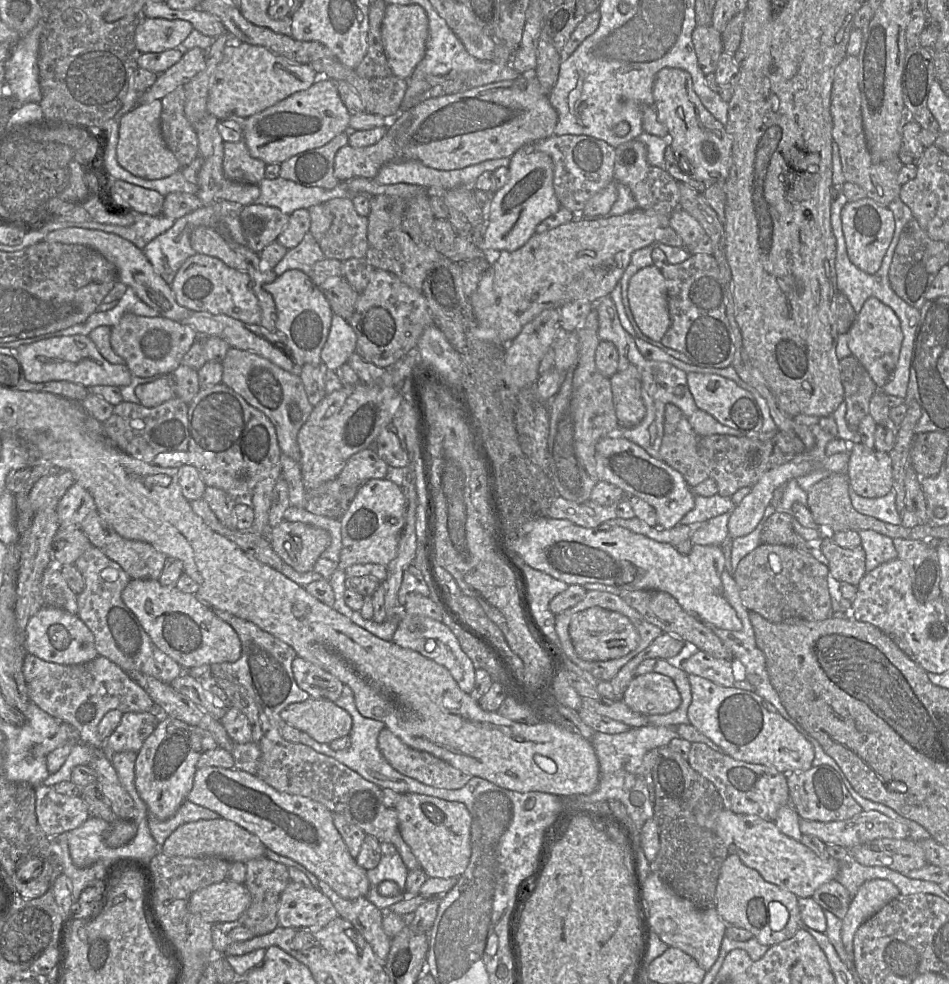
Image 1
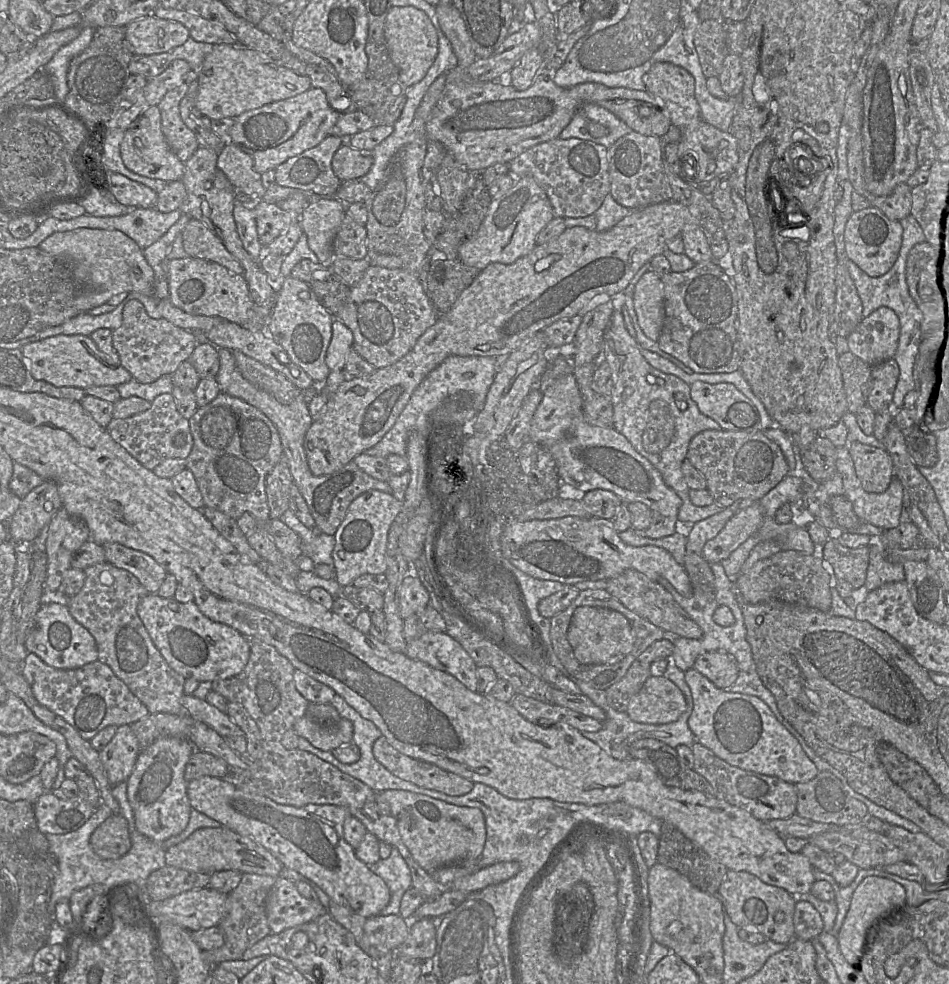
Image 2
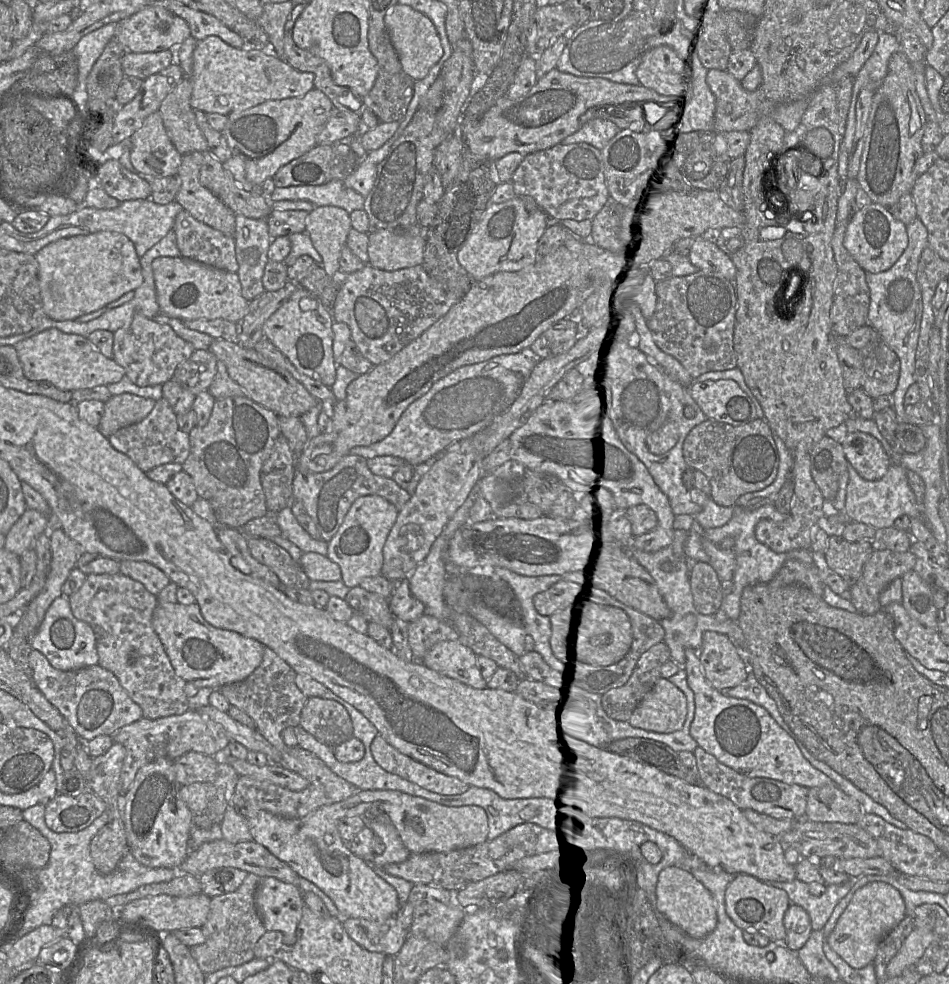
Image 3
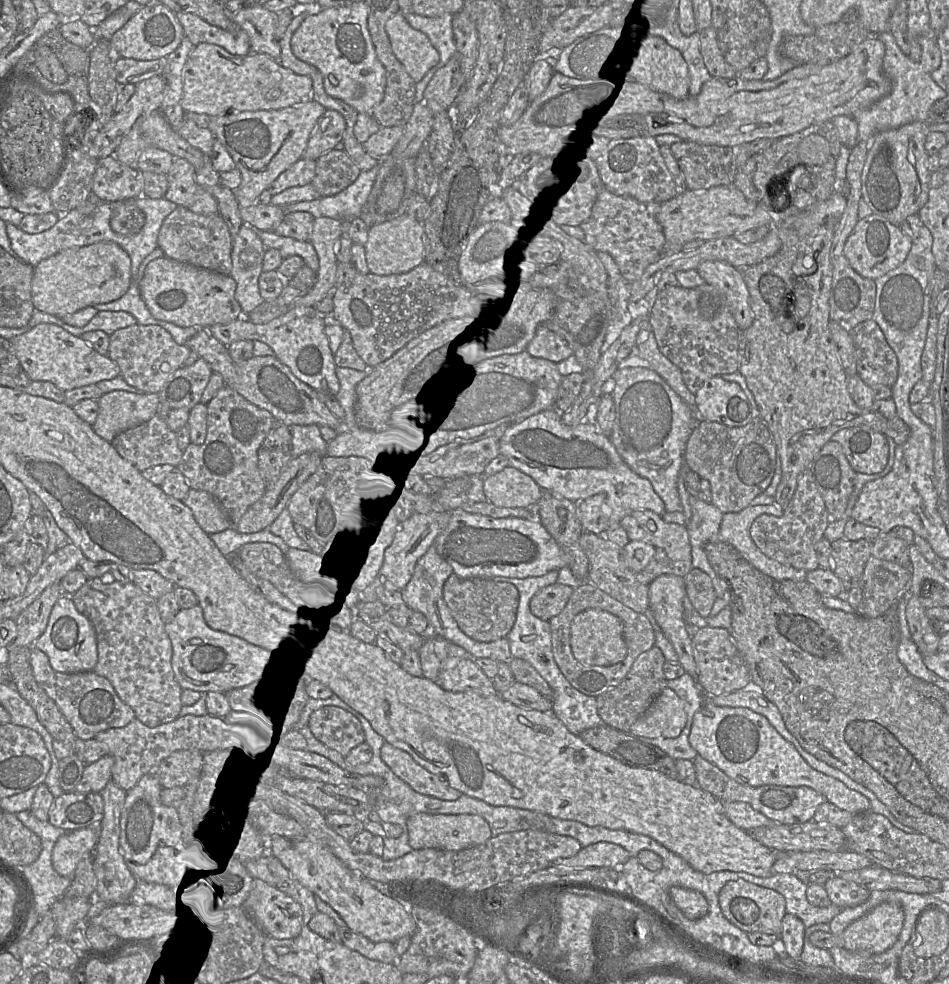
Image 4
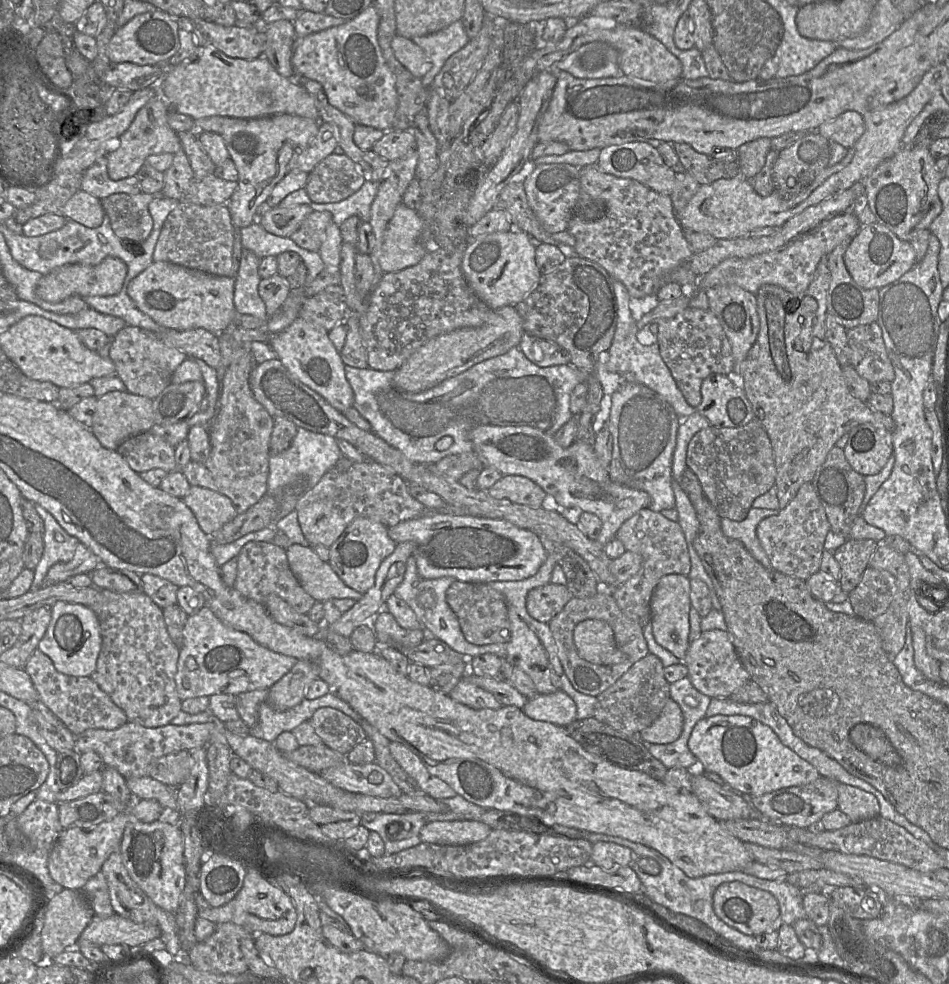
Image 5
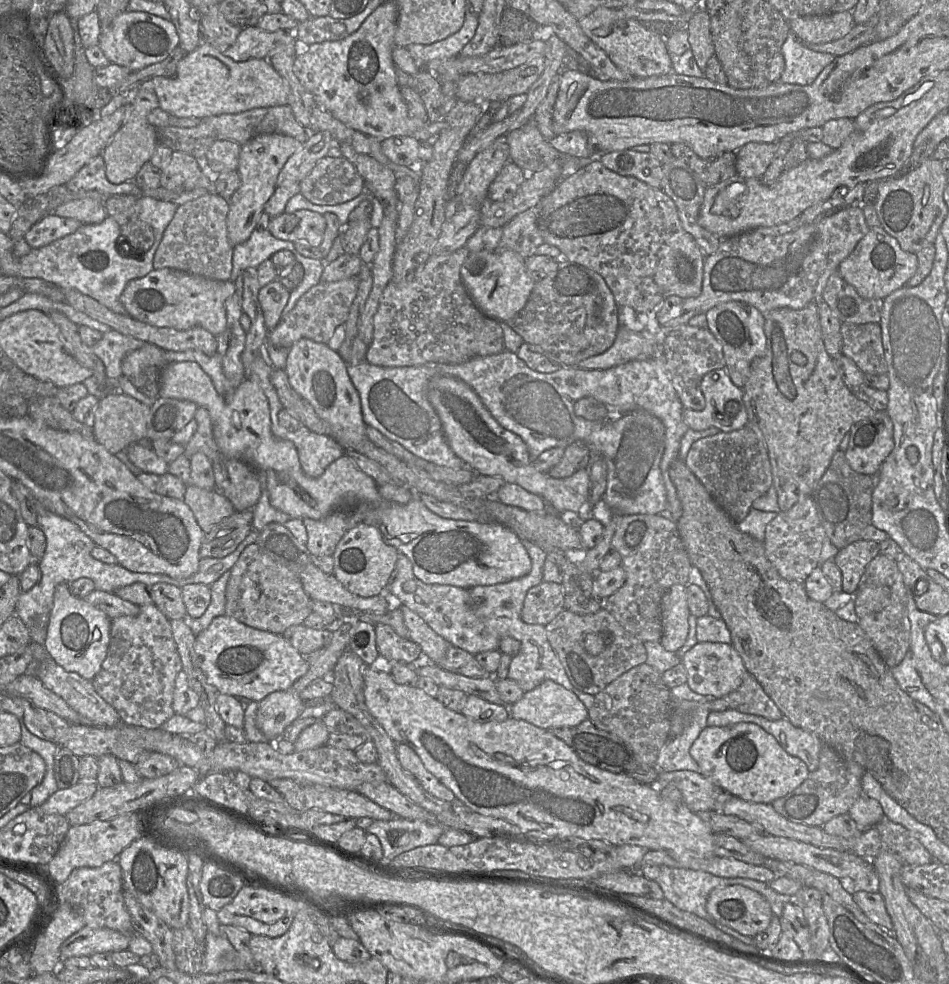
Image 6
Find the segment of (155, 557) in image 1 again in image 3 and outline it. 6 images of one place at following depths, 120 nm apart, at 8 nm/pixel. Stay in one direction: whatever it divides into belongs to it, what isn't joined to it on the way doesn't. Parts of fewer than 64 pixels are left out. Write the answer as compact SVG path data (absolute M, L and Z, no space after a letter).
M123 560L119 564L121 574L142 583L155 596L171 582L162 570L149 562Z

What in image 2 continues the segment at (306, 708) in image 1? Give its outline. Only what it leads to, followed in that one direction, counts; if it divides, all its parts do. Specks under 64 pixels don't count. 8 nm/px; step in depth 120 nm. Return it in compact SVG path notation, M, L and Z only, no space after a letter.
M305 715L296 721L293 730L323 751L331 752L353 741L353 724L345 718L341 718L334 724L323 725Z

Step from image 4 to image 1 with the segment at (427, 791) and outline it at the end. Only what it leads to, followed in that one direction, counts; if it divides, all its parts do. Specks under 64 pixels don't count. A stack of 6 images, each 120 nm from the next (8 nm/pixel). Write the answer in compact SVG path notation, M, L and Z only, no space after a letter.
M386 727L380 731L377 742L382 755L395 770L422 784L460 789L473 777L428 752L409 747Z

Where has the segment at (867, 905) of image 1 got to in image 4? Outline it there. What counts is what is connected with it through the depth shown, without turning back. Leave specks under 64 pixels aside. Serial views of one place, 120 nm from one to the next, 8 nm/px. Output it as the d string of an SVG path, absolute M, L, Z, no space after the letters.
M883 902L873 910L851 923L841 935L831 932L813 932L809 941L814 946L830 950L832 947L843 947L852 952L883 953L897 941L904 924L904 912L900 905L893 902Z

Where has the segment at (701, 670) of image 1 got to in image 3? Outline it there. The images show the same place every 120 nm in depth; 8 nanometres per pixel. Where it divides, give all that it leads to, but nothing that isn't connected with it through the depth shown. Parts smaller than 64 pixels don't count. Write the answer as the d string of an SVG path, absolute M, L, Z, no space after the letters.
M705 631L698 654L705 678L720 692L738 686L749 674L744 654L724 634Z

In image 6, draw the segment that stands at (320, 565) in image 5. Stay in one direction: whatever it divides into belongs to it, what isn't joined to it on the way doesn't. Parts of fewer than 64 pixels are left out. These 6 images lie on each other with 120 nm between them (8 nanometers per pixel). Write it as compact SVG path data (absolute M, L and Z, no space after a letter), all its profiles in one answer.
M313 561L309 562L298 576L305 593L311 600L341 605L356 613L385 614L389 611L386 597L383 595L379 594L369 598L357 596L348 591L333 573L322 572Z

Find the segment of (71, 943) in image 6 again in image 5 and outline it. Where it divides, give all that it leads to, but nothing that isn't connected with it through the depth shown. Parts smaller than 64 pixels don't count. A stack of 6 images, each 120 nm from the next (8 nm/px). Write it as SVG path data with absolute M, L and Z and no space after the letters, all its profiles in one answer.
M114 913L108 918L94 917L79 937L95 945L125 944L132 949L161 937L158 925L140 924Z

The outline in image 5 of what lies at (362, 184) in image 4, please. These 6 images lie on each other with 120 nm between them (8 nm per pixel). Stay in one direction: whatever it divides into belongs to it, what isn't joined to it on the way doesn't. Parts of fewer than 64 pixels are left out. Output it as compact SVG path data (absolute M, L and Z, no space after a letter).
M365 181L358 191L348 198L335 203L314 203L309 206L314 211L328 211L332 214L333 222L338 226L351 216L359 217L369 223L371 204L378 191L378 183Z

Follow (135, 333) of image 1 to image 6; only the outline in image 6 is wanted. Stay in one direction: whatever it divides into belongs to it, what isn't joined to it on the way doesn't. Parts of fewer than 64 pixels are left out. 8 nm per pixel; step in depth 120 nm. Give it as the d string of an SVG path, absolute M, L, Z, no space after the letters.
M145 343L125 356L122 373L139 391L156 399L159 397L161 373L168 364L165 350Z

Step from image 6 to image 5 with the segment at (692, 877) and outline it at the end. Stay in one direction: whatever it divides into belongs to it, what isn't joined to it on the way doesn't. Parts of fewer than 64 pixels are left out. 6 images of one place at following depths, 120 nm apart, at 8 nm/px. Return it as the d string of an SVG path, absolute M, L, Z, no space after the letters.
M584 831L583 839L588 840L592 844L597 842L613 842L615 844L629 848L634 853L635 857L649 857L654 859L661 867L661 872L657 876L651 876L643 872L638 865L638 861L632 861L629 865L640 879L643 886L643 894L645 896L647 896L654 903L667 908L673 913L683 914L701 921L710 927L714 932L724 937L736 946L751 950L753 952L760 949L754 936L745 935L730 927L717 917L713 909L713 895L715 890L721 884L737 881L737 877L740 878L740 876L743 876L743 871L713 874L700 878L690 878L684 874L681 869L671 863L663 854L643 844L632 842L617 836L610 836L587 831Z

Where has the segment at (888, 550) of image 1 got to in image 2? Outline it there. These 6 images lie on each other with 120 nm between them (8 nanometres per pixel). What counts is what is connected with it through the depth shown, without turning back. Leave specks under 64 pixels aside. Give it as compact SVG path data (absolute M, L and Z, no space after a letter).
M871 537L869 561L865 578L865 590L871 591L885 584L905 579L902 563L891 562L887 558L887 547L879 537Z

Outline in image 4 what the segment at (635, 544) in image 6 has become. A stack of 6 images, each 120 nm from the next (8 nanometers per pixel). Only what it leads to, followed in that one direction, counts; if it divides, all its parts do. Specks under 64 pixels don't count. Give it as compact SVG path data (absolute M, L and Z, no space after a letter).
M635 510L626 515L620 525L630 541L642 541L655 548L656 552L650 563L643 571L636 574L639 582L650 585L653 580L666 574L684 578L693 568L690 537L685 525L667 523L661 515L650 510Z

